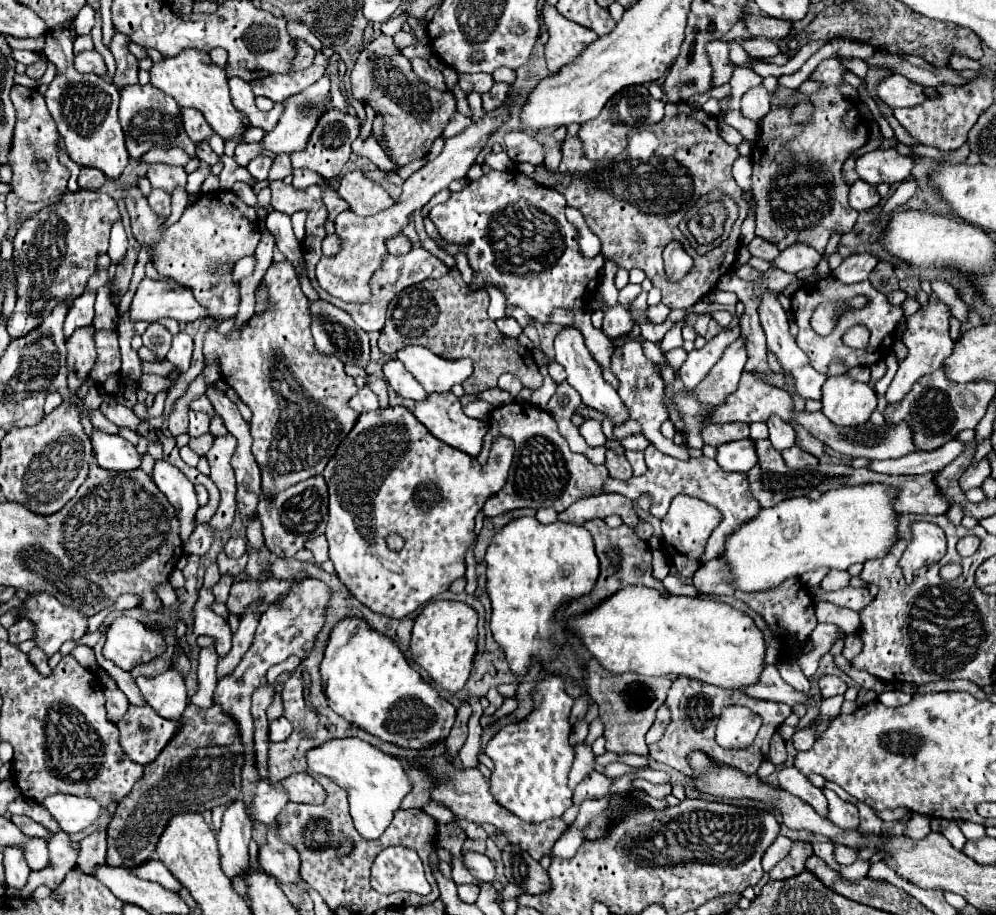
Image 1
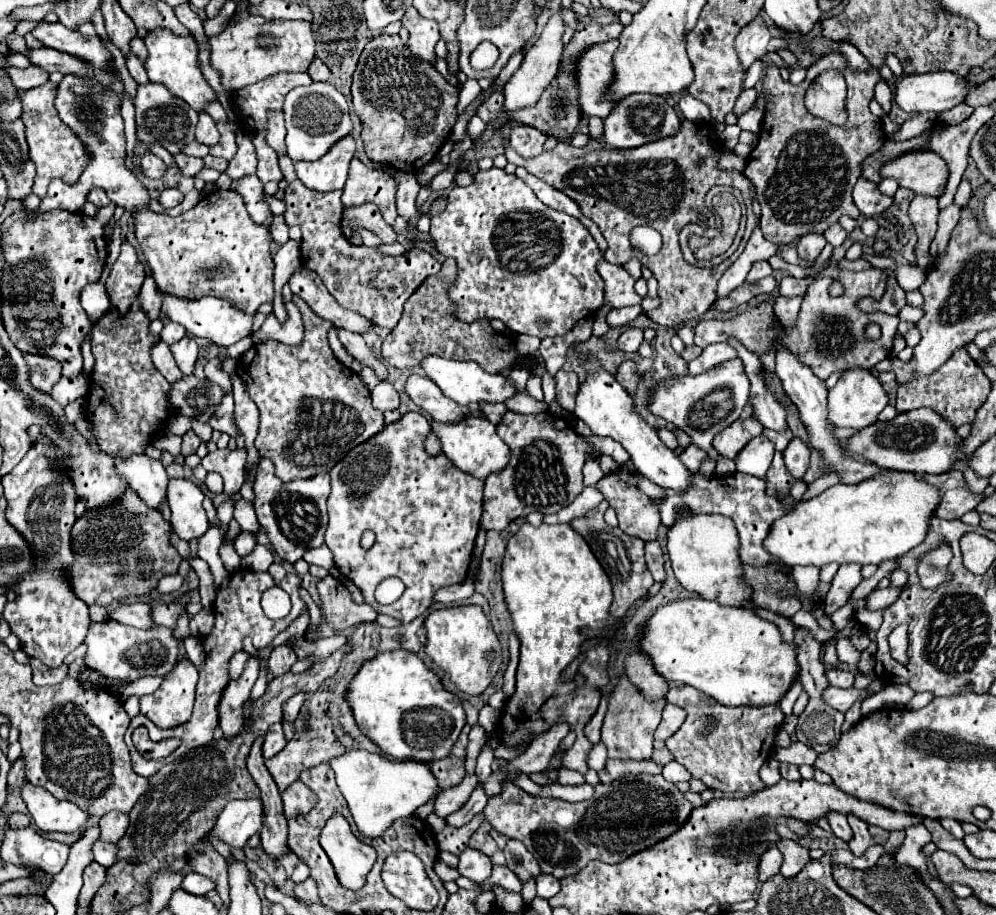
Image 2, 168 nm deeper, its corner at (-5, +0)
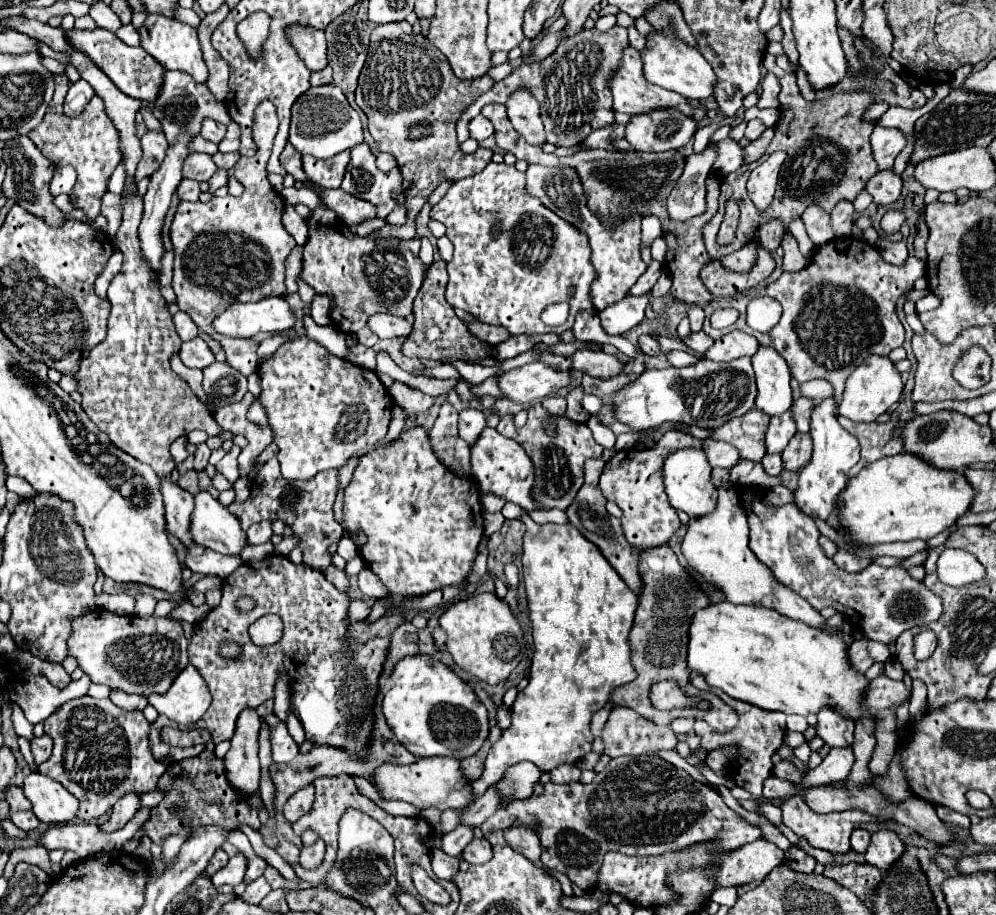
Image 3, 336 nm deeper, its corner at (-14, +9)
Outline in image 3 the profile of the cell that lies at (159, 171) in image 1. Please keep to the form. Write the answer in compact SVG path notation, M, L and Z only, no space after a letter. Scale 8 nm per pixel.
M146 131L144 137L140 139L140 145L144 153L142 153L142 159L138 163L138 171L135 174L136 183L142 177L150 177L160 167L160 161L164 161L164 153L168 149L168 141L162 131Z

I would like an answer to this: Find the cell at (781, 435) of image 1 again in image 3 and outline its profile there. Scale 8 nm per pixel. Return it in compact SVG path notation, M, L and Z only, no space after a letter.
M758 351L752 357L752 365L756 371L758 395L756 409L766 415L780 415L792 405L792 389L790 389L790 369L784 357L776 351Z

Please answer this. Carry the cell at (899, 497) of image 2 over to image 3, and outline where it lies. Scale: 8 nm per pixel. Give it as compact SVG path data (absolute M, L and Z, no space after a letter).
M900 453L870 463L852 481L848 481L844 503L838 503L834 513L838 523L848 529L856 541L866 545L912 539L928 541L952 527L956 519L970 509L975 495L976 491L962 471L950 471L948 489L948 469L938 469L918 455Z

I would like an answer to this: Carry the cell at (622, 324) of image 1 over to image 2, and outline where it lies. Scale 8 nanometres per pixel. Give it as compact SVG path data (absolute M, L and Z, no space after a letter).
M625 328L621 332L621 336L617 338L617 348L623 352L637 352L641 342L643 342L643 330L641 328Z

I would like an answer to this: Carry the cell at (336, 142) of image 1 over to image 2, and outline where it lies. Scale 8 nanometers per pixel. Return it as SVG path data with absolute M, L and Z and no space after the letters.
M351 134L335 142L329 152L315 162L295 162L295 172L307 188L331 192L345 186L349 162L355 154L355 140Z

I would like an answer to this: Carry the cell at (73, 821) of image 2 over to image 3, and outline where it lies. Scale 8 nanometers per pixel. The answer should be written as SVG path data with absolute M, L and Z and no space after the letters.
M32 773L24 779L22 791L42 823L68 823L76 819L78 801L52 777Z

